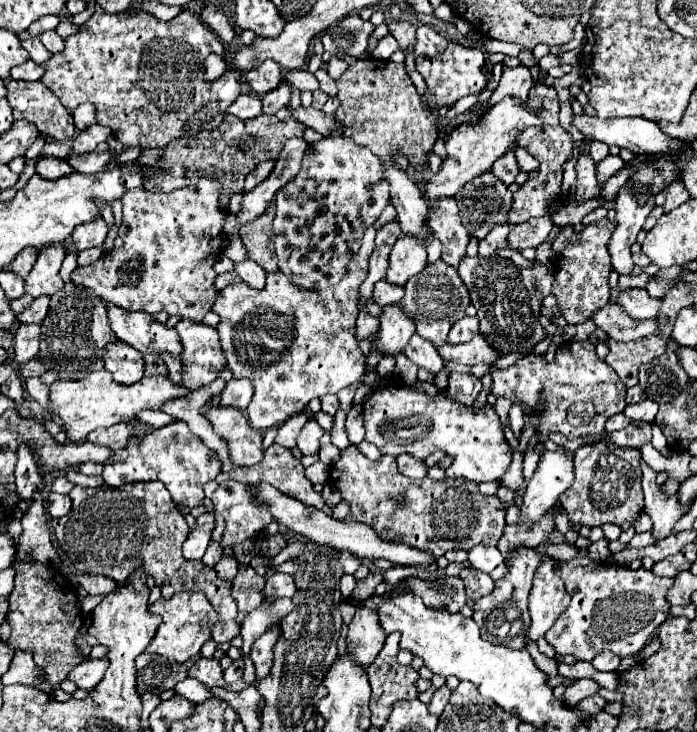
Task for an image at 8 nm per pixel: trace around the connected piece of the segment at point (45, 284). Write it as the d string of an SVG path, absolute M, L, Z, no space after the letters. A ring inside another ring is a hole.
M61 244L41 248L31 274L25 278L25 292L31 294L33 298L53 296L55 292L59 292L63 288L63 280L59 276L63 258L65 248Z

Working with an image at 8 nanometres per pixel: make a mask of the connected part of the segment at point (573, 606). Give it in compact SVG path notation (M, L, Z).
M579 548L577 556L569 562L557 562L559 576L565 582L567 592L571 594L569 608L555 620L551 630L545 634L545 640L557 650L557 654L571 654L575 660L591 662L599 652L611 650L621 658L641 652L651 638L659 632L659 624L671 616L671 606L667 604L667 590L671 588L671 578L655 576L653 572L639 568L631 570L613 562L595 562L589 558L587 548Z

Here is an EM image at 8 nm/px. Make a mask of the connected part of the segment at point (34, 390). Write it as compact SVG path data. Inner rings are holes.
M28 378L25 383L25 389L32 399L34 399L43 409L46 409L49 403L49 386L42 383L40 378Z

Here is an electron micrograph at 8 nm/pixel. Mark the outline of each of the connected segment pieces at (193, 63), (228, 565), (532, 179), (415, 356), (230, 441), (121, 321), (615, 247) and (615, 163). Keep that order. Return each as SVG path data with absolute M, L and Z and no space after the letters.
M95 6L93 16L79 26L79 32L65 38L65 50L53 54L45 64L41 82L61 100L61 104L73 112L79 104L91 102L97 112L97 124L113 130L113 136L125 146L139 148L163 148L175 138L195 136L201 130L217 128L223 122L227 108L241 94L241 72L225 72L219 80L205 84L203 64L199 56L221 54L225 56L223 42L211 28L197 18L191 10L183 10L171 22L161 22L145 12L121 12L107 14L101 6Z
M223 556L217 564L215 564L215 572L219 574L219 578L227 578L227 580L233 580L235 574L239 570L239 564L233 556Z
M533 84L531 92L529 92L529 98L535 100L535 104L539 104L539 120L543 120L543 124L541 124L541 128L525 128L523 132L519 132L517 146L525 148L533 158L537 158L541 166L535 172L529 172L527 182L521 184L521 188L513 194L513 208L511 208L509 218L507 218L507 222L511 226L519 224L519 222L525 222L529 218L535 218L535 216L549 216L551 214L549 200L559 198L561 186L563 186L563 164L573 156L573 138L559 124L557 92L551 86Z
M413 334L407 348L403 350L403 354L413 362L417 364L419 368L425 368L429 372L439 372L443 368L443 360L441 356L437 354L435 346L427 340L423 340L419 334Z
M213 406L205 412L215 434L219 434L229 446L229 458L237 466L251 466L263 458L261 440L263 432L249 428L249 420L237 408Z
M107 304L111 328L119 340L129 344L141 354L161 354L169 352L175 358L181 358L183 346L175 328L167 328L165 324L153 320L147 312L131 312L117 308L115 304Z
M625 184L619 190L615 202L617 202L617 208L615 208L617 226L611 236L611 244L607 246L607 250L611 252L611 270L615 270L617 274L631 274L635 264L631 260L629 248L635 244L635 238L641 232L641 228L655 204L651 198L645 206L637 206L631 184Z
M605 156L597 162L597 182L605 184L615 172L623 168L623 160L619 156Z

